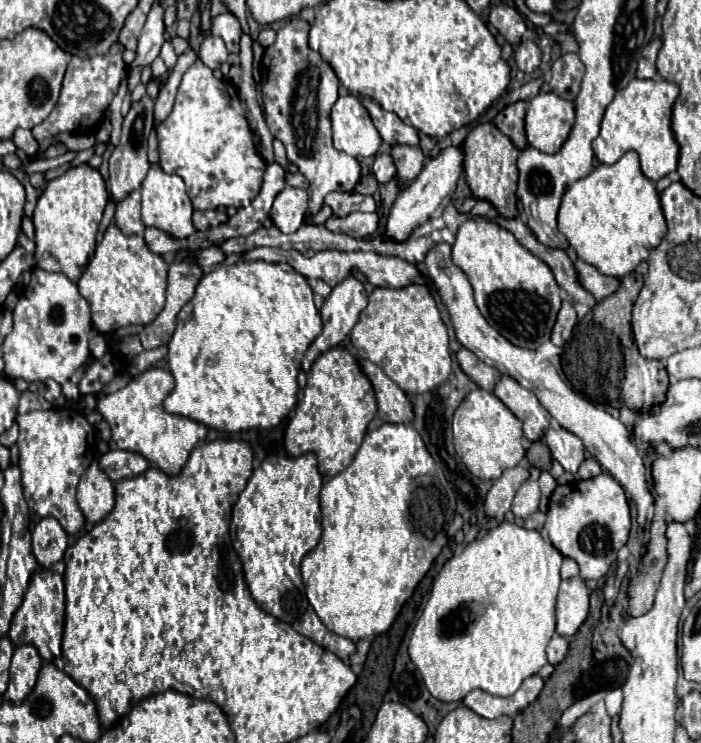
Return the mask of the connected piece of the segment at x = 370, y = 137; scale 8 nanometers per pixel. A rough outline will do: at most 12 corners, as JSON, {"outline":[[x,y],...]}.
{"outline":[[340,96],[330,118],[336,150],[378,152],[382,138],[360,98]]}

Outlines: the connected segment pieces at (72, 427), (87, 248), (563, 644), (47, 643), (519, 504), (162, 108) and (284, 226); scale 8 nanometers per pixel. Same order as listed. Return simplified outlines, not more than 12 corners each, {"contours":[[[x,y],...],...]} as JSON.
{"contours":[[[58,410],[18,414],[24,500],[68,534],[76,484],[92,452]],[[88,164],[34,208],[36,262],[78,282],[108,190]],[[554,634],[546,648],[548,662],[556,666],[568,652],[568,642]],[[36,568],[8,638],[60,654],[64,580]],[[526,480],[516,492],[512,512],[528,518],[538,510],[540,486]],[[166,84],[154,108],[154,126],[162,124],[172,110],[176,90]],[[286,186],[270,218],[284,234],[304,224],[308,194]]]}

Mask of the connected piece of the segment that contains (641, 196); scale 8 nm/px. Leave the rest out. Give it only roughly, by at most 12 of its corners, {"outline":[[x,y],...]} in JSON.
{"outline":[[636,152],[562,198],[578,258],[622,278],[666,236]]}

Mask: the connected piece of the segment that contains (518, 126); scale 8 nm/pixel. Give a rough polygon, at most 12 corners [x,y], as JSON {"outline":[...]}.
{"outline":[[526,102],[504,108],[496,126],[518,150],[528,148]]}

